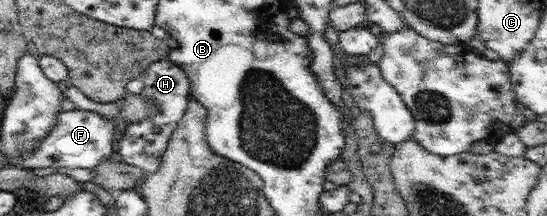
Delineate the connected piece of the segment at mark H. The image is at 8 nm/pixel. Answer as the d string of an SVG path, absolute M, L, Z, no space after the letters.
M167 58L151 63L151 66L143 72L142 81L144 86L140 95L143 96L145 102L155 106L155 111L147 115L145 119L137 119L126 125L123 137L116 142L114 149L121 154L122 160L127 164L142 168L145 174L151 174L161 166L169 139L187 110L191 97L189 84L191 80L179 66Z

